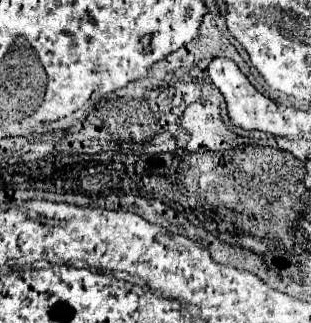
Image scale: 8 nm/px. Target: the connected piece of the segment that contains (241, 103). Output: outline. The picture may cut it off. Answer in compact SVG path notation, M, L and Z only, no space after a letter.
M223 57L213 59L211 65L209 65L209 77L211 77L213 85L223 93L223 97L227 101L229 119L231 119L231 123L235 127L241 127L245 131L263 131L263 133L283 135L285 137L285 131L287 131L287 111L279 109L271 99L261 95L249 83L249 79L239 71L239 67L231 59L223 59Z

